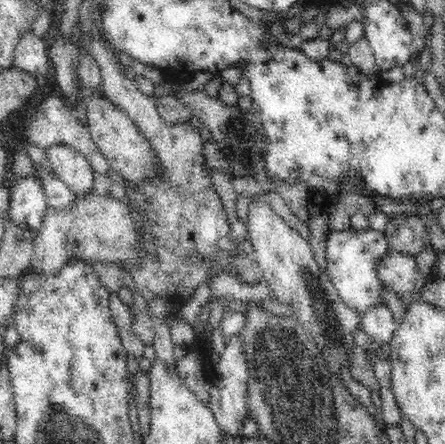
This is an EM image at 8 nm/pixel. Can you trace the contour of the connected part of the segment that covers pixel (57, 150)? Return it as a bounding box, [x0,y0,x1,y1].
[46,145,93,196]

